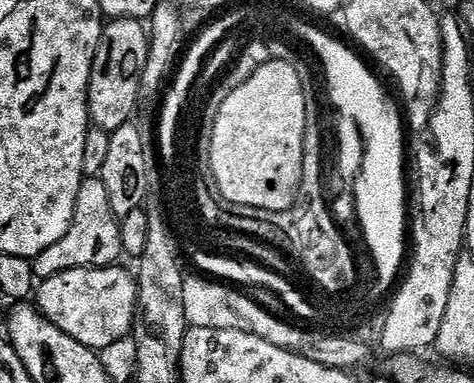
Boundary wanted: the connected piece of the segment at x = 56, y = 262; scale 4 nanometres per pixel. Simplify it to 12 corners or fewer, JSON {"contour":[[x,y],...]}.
{"contour":[[99,178],[78,190],[70,230],[32,260],[40,280],[111,268],[124,247]]}

